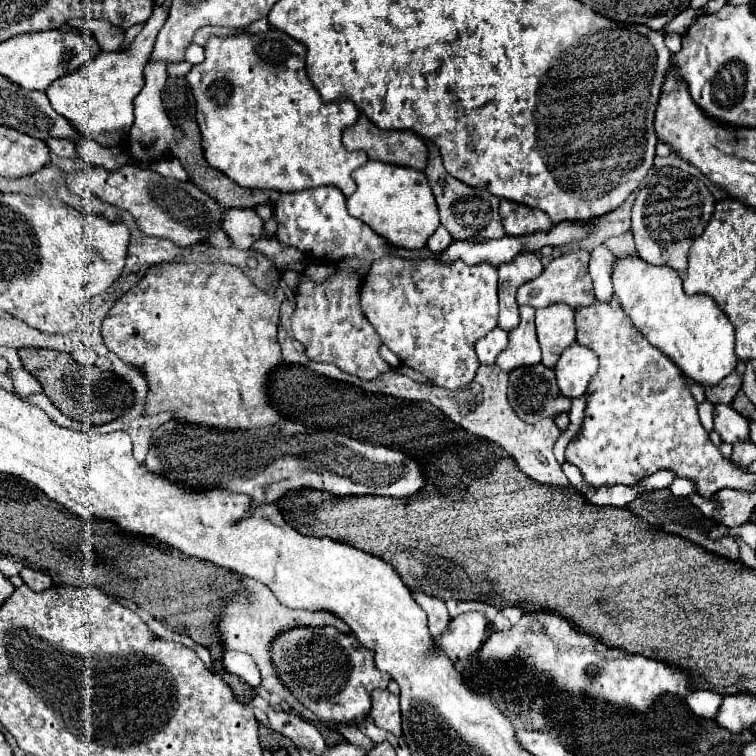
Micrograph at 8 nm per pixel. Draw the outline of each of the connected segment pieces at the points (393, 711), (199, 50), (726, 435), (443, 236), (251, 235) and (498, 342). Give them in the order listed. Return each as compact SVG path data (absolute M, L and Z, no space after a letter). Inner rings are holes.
M388 690L372 692L372 710L370 718L376 726L392 732L394 736L402 736L402 720L400 720L400 702L398 696Z
M192 42L192 44L186 48L186 58L184 58L184 60L188 60L190 64L200 64L200 60L204 60L204 48Z
M716 404L714 430L728 444L750 440L750 426L744 416L740 416L730 404Z
M440 226L440 228L428 238L428 248L430 248L432 252L442 252L442 250L446 250L450 244L452 244L452 236L450 236L450 232L448 232L444 226Z
M228 210L224 230L238 248L252 248L258 238L264 238L264 220L254 210Z
M494 328L484 338L476 342L476 354L482 364L494 364L496 356L508 346L508 332L502 328Z

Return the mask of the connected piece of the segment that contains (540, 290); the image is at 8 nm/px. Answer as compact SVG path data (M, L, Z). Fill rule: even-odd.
M574 250L574 252L566 252L558 258L552 258L550 264L544 268L544 272L530 280L528 284L522 284L518 288L516 300L520 306L528 304L532 308L544 308L544 306L552 306L552 304L568 304L572 308L576 308L578 304L592 304L592 300L596 298L592 292L592 280L588 274L588 260L590 260L590 252L588 250Z

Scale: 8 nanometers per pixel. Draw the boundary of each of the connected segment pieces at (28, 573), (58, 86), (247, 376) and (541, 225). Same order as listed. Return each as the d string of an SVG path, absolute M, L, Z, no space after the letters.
M22 568L20 572L20 578L24 580L24 584L36 592L44 592L52 586L52 578L44 572L38 572L38 570L32 570L32 568Z
M156 4L152 16L144 24L142 32L134 38L132 48L128 52L102 52L92 62L82 66L80 70L58 78L48 88L48 98L52 108L64 116L80 134L92 138L100 146L118 146L126 140L132 124L134 124L134 108L132 102L140 88L144 88L144 62L150 58L156 36L168 18L168 6Z
M222 262L156 264L140 280L140 290L126 292L102 322L102 338L110 352L124 364L138 368L148 380L146 414L172 412L174 420L204 426L218 432L244 432L250 428L278 426L288 422L268 398L268 378L282 364L278 344L278 312L284 290L264 292L236 266Z
M500 200L500 214L508 236L528 236L536 232L552 230L554 222L536 208L528 208L510 200Z

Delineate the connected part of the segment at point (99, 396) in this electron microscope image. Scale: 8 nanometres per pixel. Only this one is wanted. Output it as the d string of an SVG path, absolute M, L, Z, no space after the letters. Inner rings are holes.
M20 348L18 350L22 366L42 384L44 394L52 404L66 416L86 422L86 424L108 424L120 414L124 414L134 402L132 388L118 378L114 372L100 370L96 366L82 366L70 354L56 350L38 350L38 348Z

